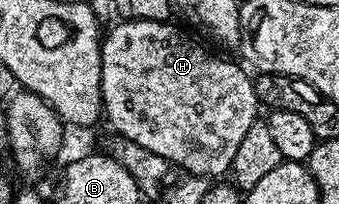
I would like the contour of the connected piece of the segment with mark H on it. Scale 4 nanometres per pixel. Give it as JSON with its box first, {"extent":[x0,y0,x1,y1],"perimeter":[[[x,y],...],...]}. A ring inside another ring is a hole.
{"extent":[100,21,258,179],"perimeter":[[[168,21],[119,22],[112,30],[107,30],[100,46],[102,63],[102,83],[100,99],[102,113],[116,128],[119,136],[178,163],[186,171],[199,177],[220,179],[229,172],[234,163],[234,154],[242,144],[246,131],[258,119],[258,102],[253,78],[247,77],[238,66],[224,57],[215,57],[207,44],[199,45],[192,37],[187,37],[180,29],[175,29]]]}

